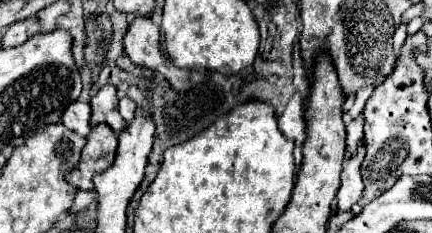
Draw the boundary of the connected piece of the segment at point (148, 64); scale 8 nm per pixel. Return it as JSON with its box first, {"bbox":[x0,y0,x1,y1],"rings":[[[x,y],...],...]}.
{"bbox":[125,18,193,92],"rings":[[[135,18],[129,24],[129,30],[125,34],[125,54],[133,60],[135,66],[153,70],[161,80],[167,80],[175,92],[187,92],[187,88],[193,88],[191,72],[181,70],[171,64],[169,58],[165,58],[161,48],[161,32],[159,26],[153,24],[151,18]]]}

